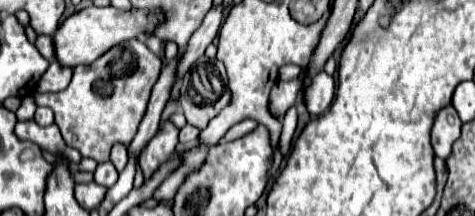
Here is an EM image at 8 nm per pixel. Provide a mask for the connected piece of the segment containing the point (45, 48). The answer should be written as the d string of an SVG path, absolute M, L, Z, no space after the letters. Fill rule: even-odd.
M37 35L37 39L35 39L35 47L39 49L39 53L45 57L45 59L49 59L49 61L53 61L53 41L51 41L51 37L47 37L47 35Z

